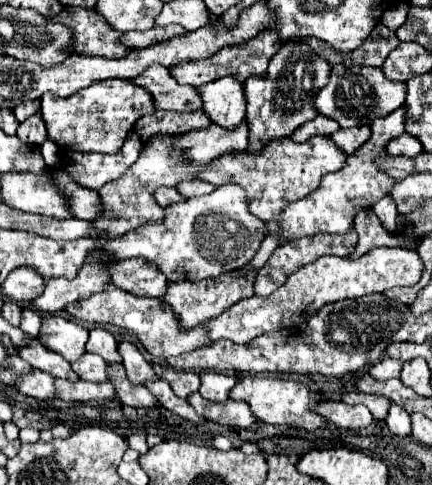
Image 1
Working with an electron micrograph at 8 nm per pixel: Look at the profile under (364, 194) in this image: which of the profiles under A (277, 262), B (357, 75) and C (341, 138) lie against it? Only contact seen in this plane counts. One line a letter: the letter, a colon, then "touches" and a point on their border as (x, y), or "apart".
A: touches (316, 234)
B: touches (387, 114)
C: touches (364, 142)

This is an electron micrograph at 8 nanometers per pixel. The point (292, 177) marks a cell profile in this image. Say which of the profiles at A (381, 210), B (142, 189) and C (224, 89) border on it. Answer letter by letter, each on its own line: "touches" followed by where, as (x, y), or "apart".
A: apart
B: touches (217, 157)
C: apart

